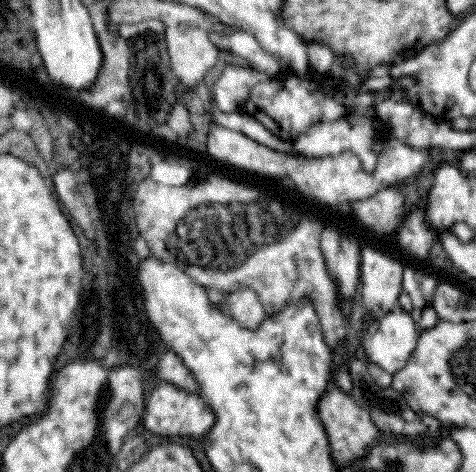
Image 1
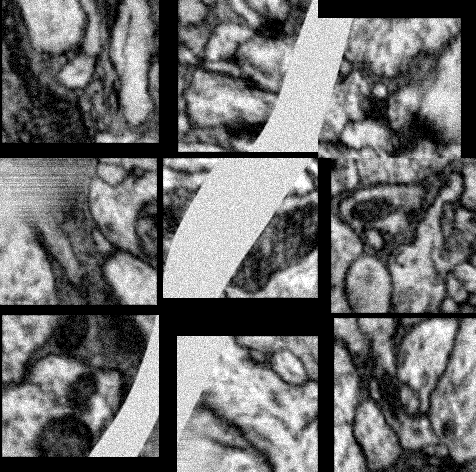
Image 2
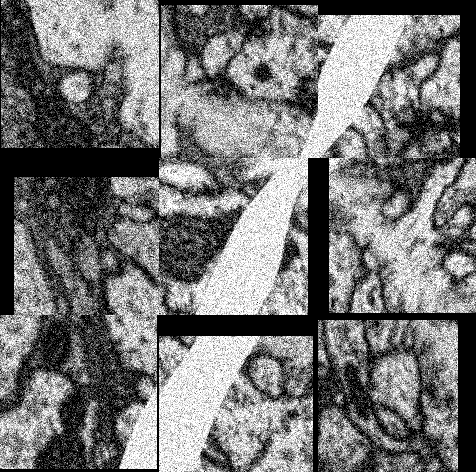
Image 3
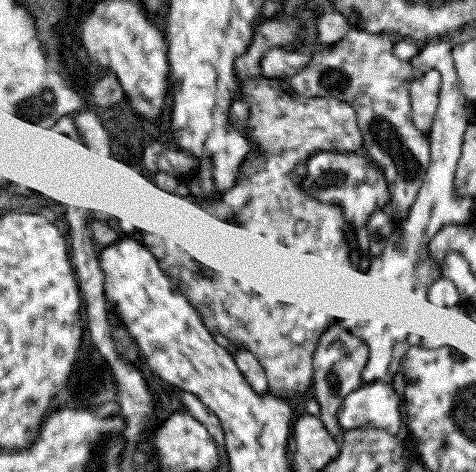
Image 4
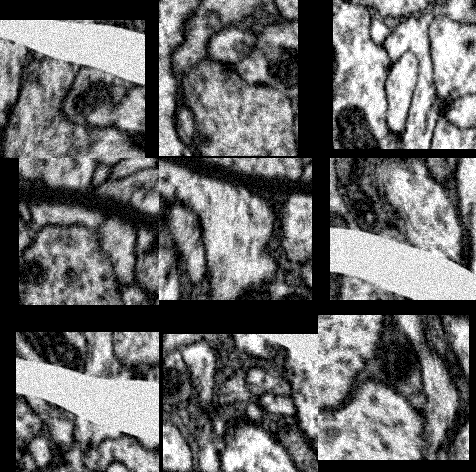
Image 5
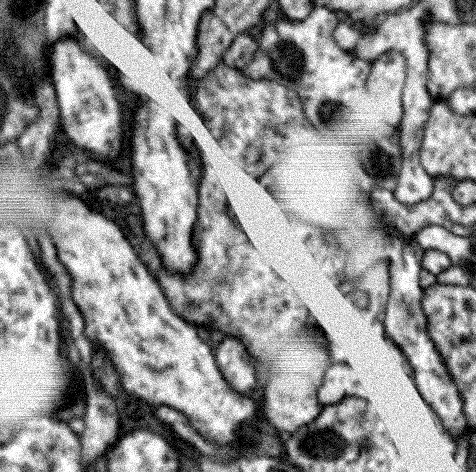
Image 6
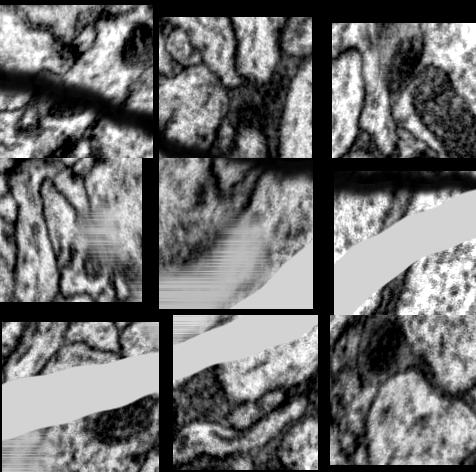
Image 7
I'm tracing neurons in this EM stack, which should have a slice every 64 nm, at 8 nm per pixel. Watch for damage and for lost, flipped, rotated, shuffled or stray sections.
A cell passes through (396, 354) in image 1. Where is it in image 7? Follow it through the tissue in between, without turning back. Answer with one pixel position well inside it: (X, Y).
(98, 332)

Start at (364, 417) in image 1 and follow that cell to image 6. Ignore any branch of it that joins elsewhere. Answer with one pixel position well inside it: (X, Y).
(289, 401)

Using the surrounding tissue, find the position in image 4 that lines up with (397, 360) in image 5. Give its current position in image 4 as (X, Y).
(89, 385)

